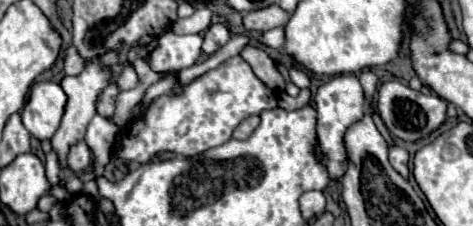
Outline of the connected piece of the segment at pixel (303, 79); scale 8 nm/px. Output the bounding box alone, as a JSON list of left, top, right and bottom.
[290,67,310,87]

